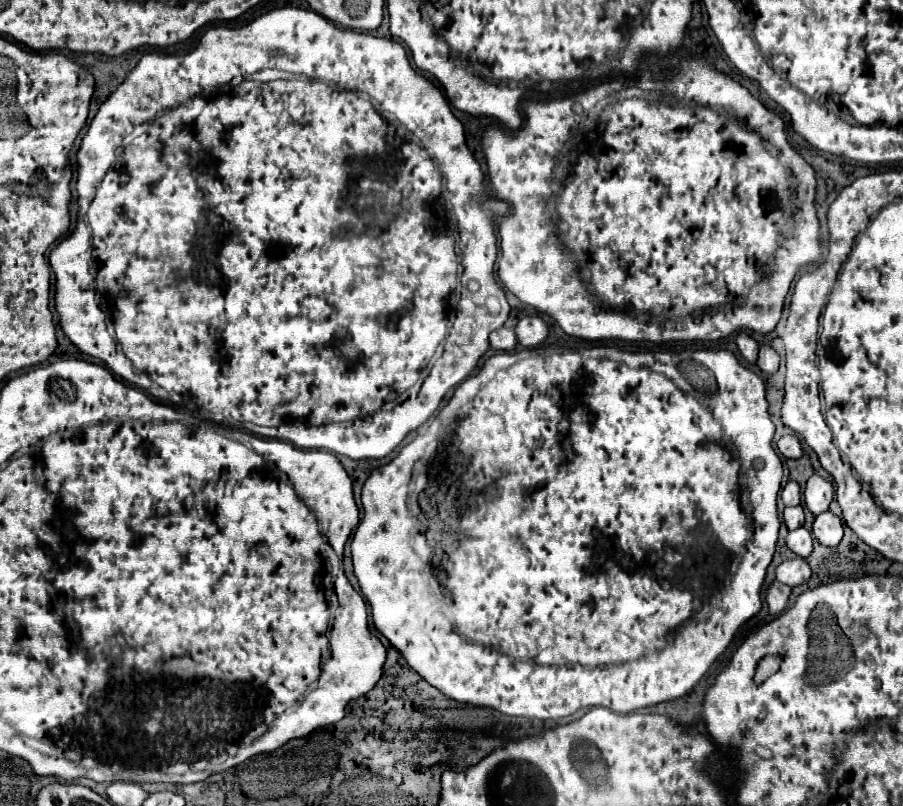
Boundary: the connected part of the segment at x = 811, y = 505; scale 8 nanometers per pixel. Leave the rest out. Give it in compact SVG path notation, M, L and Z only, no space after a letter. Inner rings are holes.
M812 474L808 478L806 490L804 490L804 504L814 516L828 510L828 506L832 502L832 496L834 496L834 488L826 478L822 478L818 474Z

